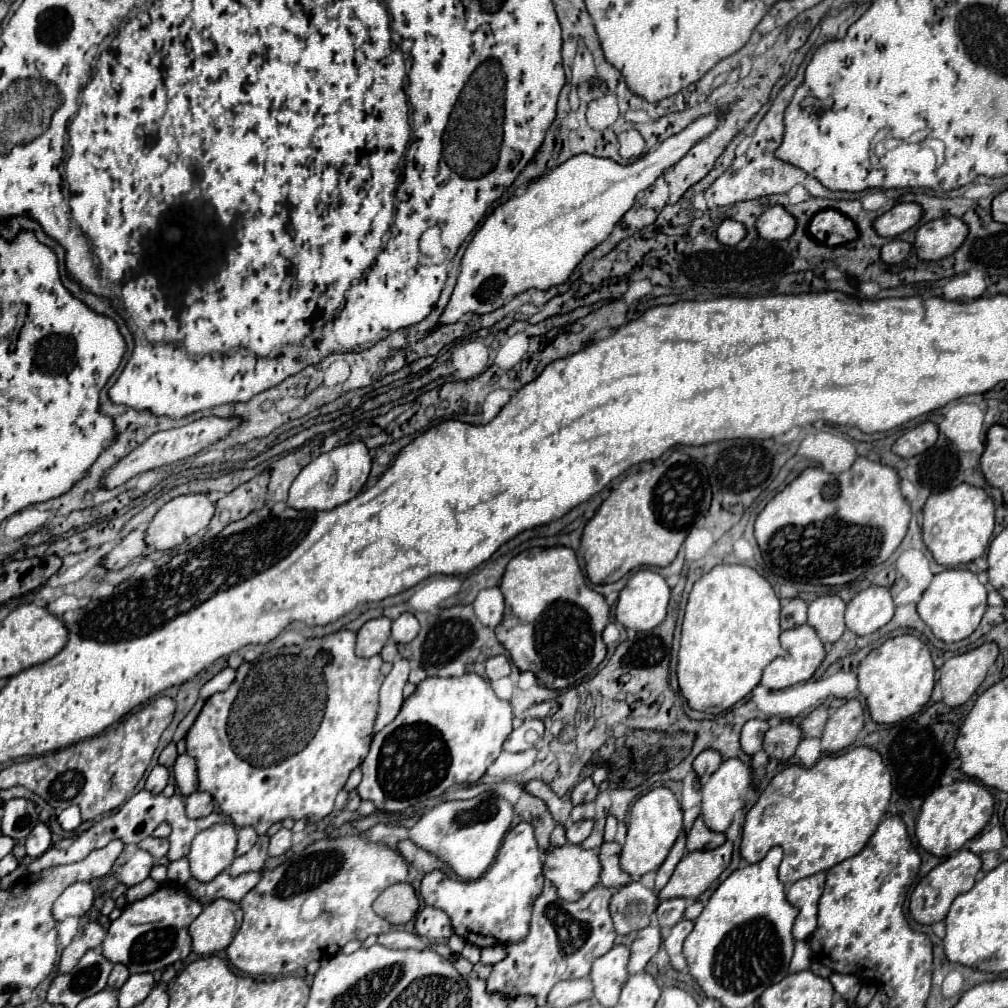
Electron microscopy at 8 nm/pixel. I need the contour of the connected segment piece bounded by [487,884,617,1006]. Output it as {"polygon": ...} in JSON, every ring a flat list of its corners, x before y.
{"polygon":[[598,884,577,902,565,902,557,896,555,888,543,890,533,902,531,928,525,940,507,944,507,956,493,964,487,978,487,992,505,998,535,996,537,1006,545,1006,549,990,561,980,587,978,591,964,607,954,615,944,615,928,609,916,609,902,615,894,613,888]]}

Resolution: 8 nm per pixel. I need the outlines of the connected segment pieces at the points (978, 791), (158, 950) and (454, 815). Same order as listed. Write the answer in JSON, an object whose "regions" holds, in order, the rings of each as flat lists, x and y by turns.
{"regions":[[[959,780,951,786,941,786,923,802,921,814,917,820,917,840,931,854,943,858,965,846,967,840,973,840,993,814,993,796,989,790,973,780]],[[161,886,151,896,127,904,123,914,111,922,103,940,103,956,113,964,125,964,131,974,157,972,177,960,185,960,191,952,189,924,203,912,203,906,187,896,181,888]],[[485,792,471,800,443,802,431,808,429,812,425,812,411,828,377,824,371,830,367,830,365,836,371,842,383,842,383,844,411,840,419,844,423,850,443,860,461,880,477,880,493,862,511,822,513,822,513,806,499,794]]]}

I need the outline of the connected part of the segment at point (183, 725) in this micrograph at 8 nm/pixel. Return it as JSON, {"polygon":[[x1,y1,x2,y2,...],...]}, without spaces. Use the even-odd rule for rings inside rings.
{"polygon":[[199,698,197,700,197,704,191,708,191,712,179,722,179,726,177,726,177,732,175,732,175,738,173,738,173,742,179,742,179,740,183,740,185,738,185,734,189,732,189,728,193,726,193,722,195,722,195,718,199,716,199,712,201,712,201,708,203,708,203,704,205,704,205,700,203,698]]}

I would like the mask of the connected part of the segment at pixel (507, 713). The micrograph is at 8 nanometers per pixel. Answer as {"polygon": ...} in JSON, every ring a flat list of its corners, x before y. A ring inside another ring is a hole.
{"polygon":[[463,674,459,678,425,678,421,684,417,684,417,690,413,696,409,696,405,702,403,702,403,708,401,712,397,714,397,718,385,726,381,732,377,732,373,736,373,742,371,742,371,750,367,754,367,758,363,760,361,764,361,770,363,770,363,780,357,788,361,800,371,800,375,804,375,808,379,812,403,812,403,810,409,810,429,798,435,798,435,796,441,796,447,788,451,788,453,784,475,784,485,772,487,768,497,760,497,756,501,754,501,746,505,742,505,738,511,734,511,720,513,720,513,714,511,714,511,706,509,702,503,702,495,696,493,688,489,682,485,682,481,676,477,674]]}

